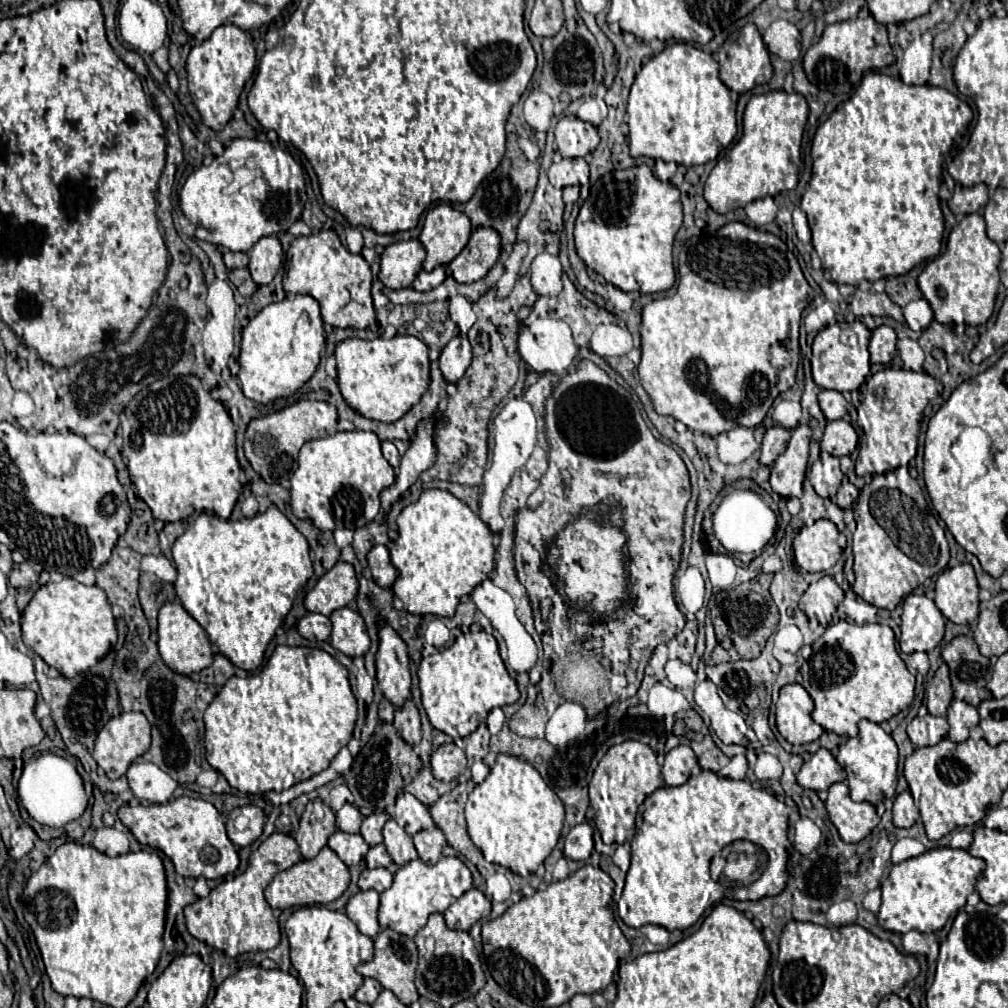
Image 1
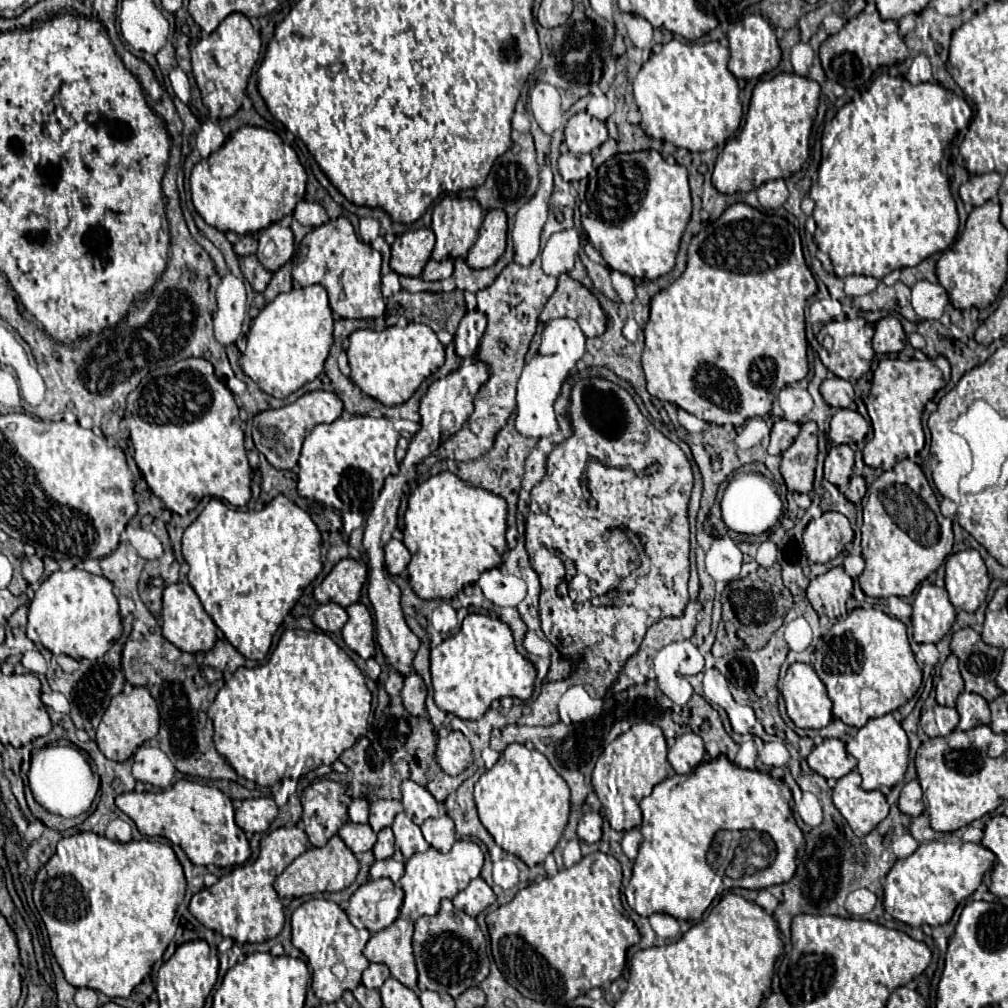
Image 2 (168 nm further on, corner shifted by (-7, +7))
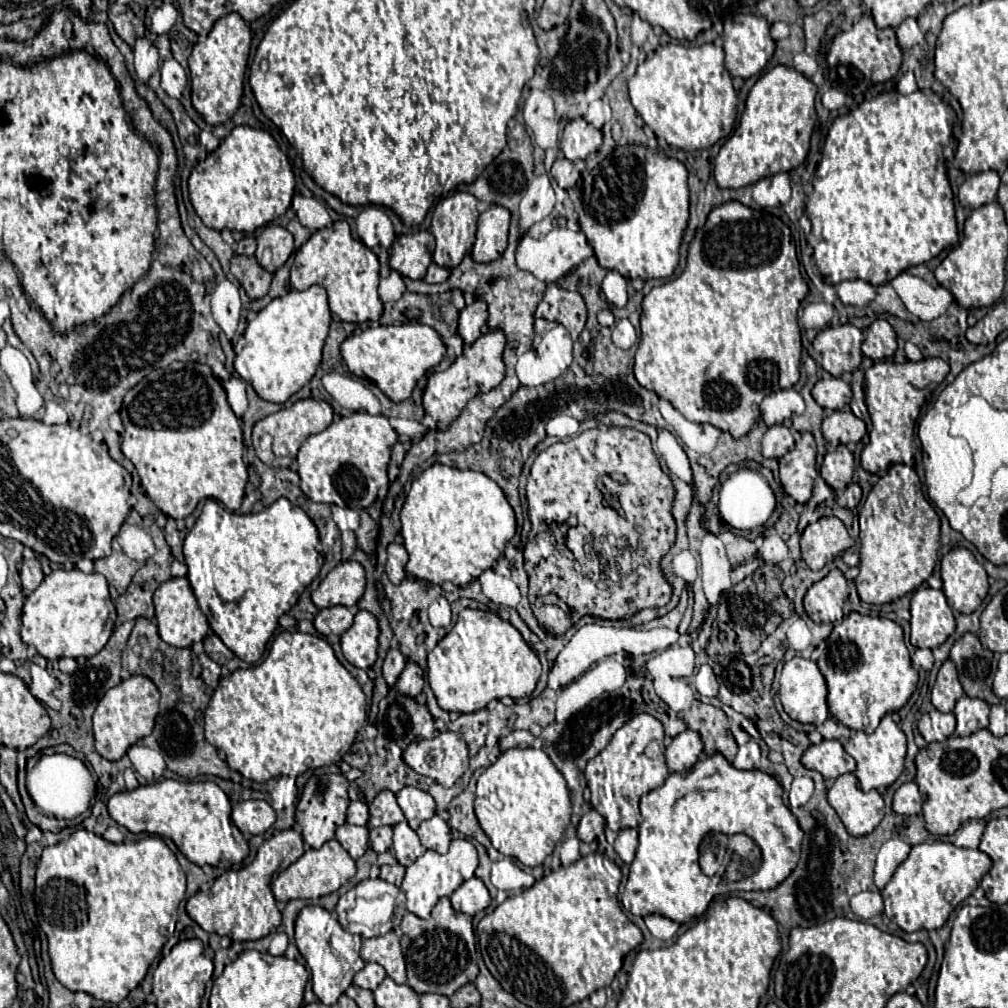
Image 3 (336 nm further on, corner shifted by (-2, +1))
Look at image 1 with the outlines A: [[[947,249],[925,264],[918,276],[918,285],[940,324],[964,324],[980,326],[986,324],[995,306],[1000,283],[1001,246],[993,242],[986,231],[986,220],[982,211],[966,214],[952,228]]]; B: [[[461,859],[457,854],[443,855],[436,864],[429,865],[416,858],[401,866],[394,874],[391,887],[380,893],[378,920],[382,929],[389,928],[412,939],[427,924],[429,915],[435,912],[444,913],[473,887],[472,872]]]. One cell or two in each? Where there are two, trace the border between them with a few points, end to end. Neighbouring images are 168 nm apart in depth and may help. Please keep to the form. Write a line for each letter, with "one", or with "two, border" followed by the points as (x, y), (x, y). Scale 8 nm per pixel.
A: one
B: one

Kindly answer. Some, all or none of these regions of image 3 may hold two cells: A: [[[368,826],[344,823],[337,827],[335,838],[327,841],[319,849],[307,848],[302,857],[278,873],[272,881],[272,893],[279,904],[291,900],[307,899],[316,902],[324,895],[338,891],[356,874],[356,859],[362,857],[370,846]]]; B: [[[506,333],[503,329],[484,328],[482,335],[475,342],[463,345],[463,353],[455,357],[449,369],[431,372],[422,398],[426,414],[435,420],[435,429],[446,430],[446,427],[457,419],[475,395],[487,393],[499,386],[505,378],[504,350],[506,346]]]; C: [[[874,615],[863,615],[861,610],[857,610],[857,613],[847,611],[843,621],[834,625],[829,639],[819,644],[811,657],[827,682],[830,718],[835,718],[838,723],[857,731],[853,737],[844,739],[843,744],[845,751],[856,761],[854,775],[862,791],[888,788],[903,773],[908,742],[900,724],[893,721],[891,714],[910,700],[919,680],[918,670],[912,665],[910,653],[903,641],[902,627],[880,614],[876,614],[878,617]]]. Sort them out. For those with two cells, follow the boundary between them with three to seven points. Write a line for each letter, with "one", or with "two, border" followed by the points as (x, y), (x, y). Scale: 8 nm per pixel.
A: two, border (335, 837), (345, 849), (355, 860)
B: one
C: two, border (890, 714), (885, 714), (869, 733), (862, 729), (856, 730)

